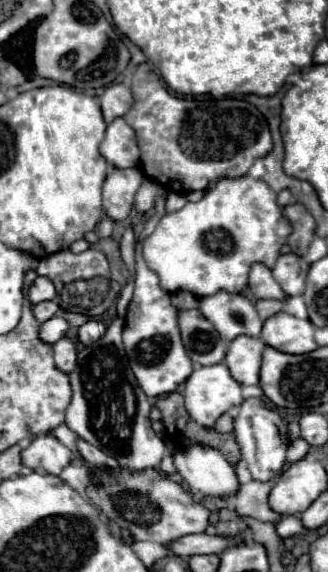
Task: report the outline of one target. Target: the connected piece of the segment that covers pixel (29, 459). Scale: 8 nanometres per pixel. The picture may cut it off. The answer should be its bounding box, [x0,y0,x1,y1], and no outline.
[21,435,73,475]

